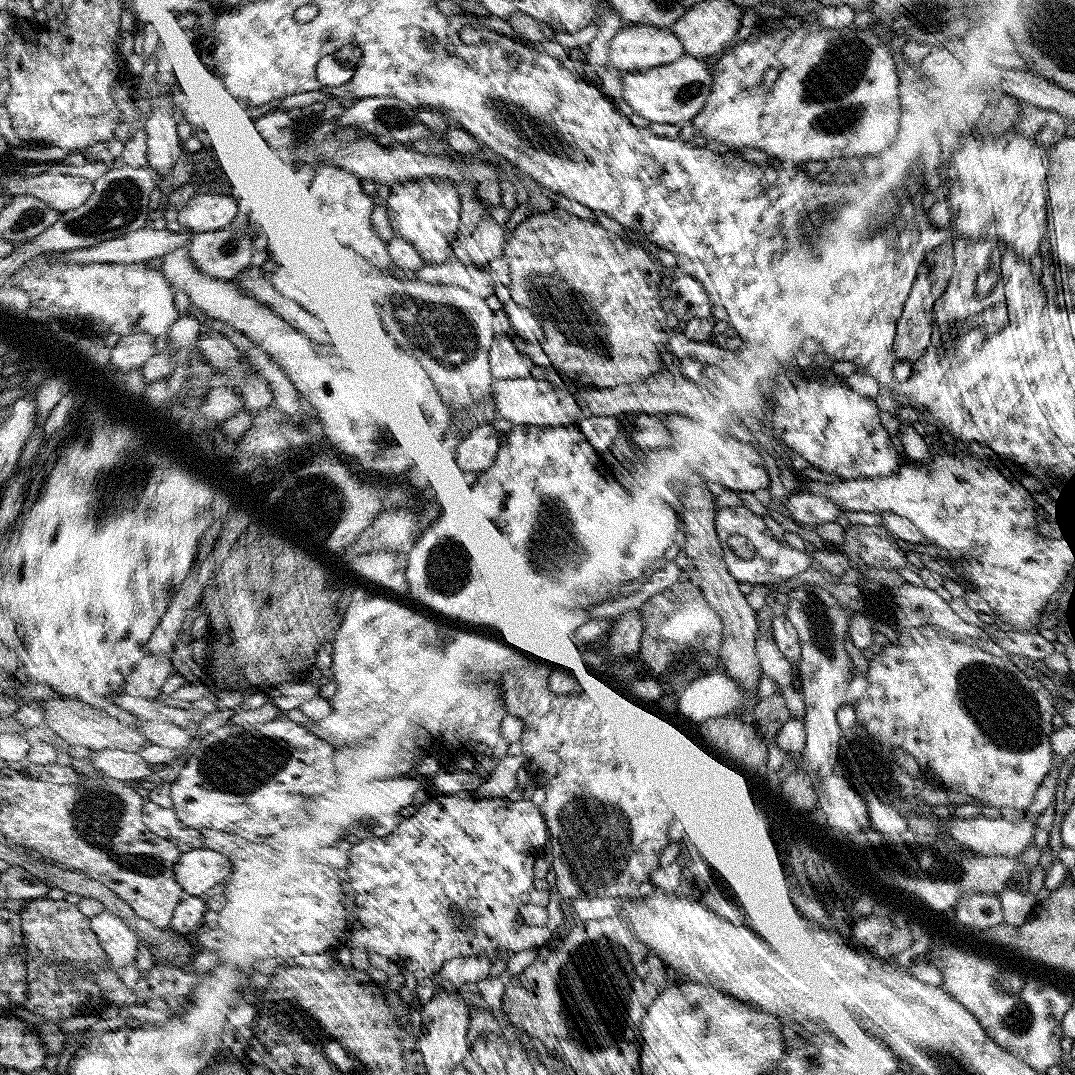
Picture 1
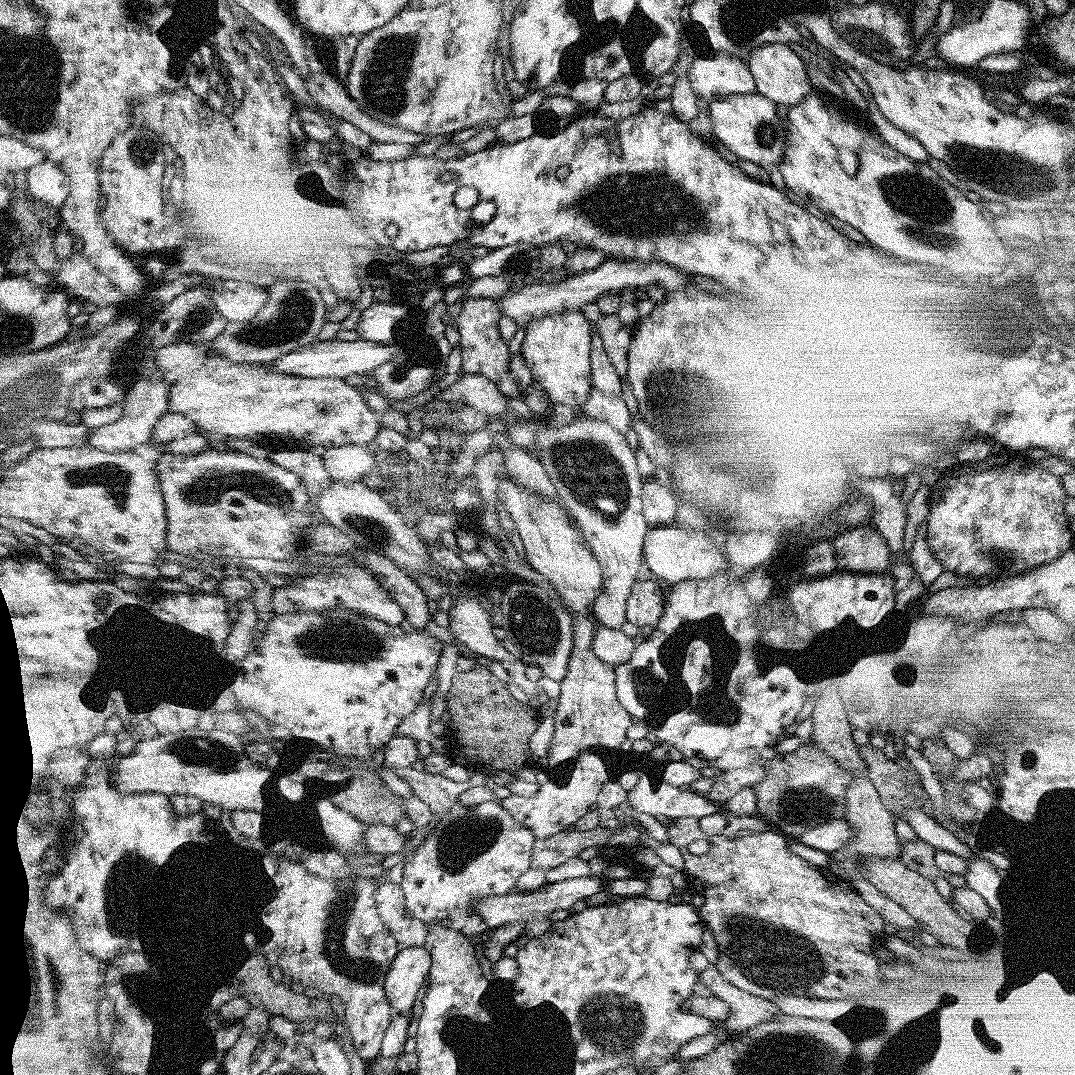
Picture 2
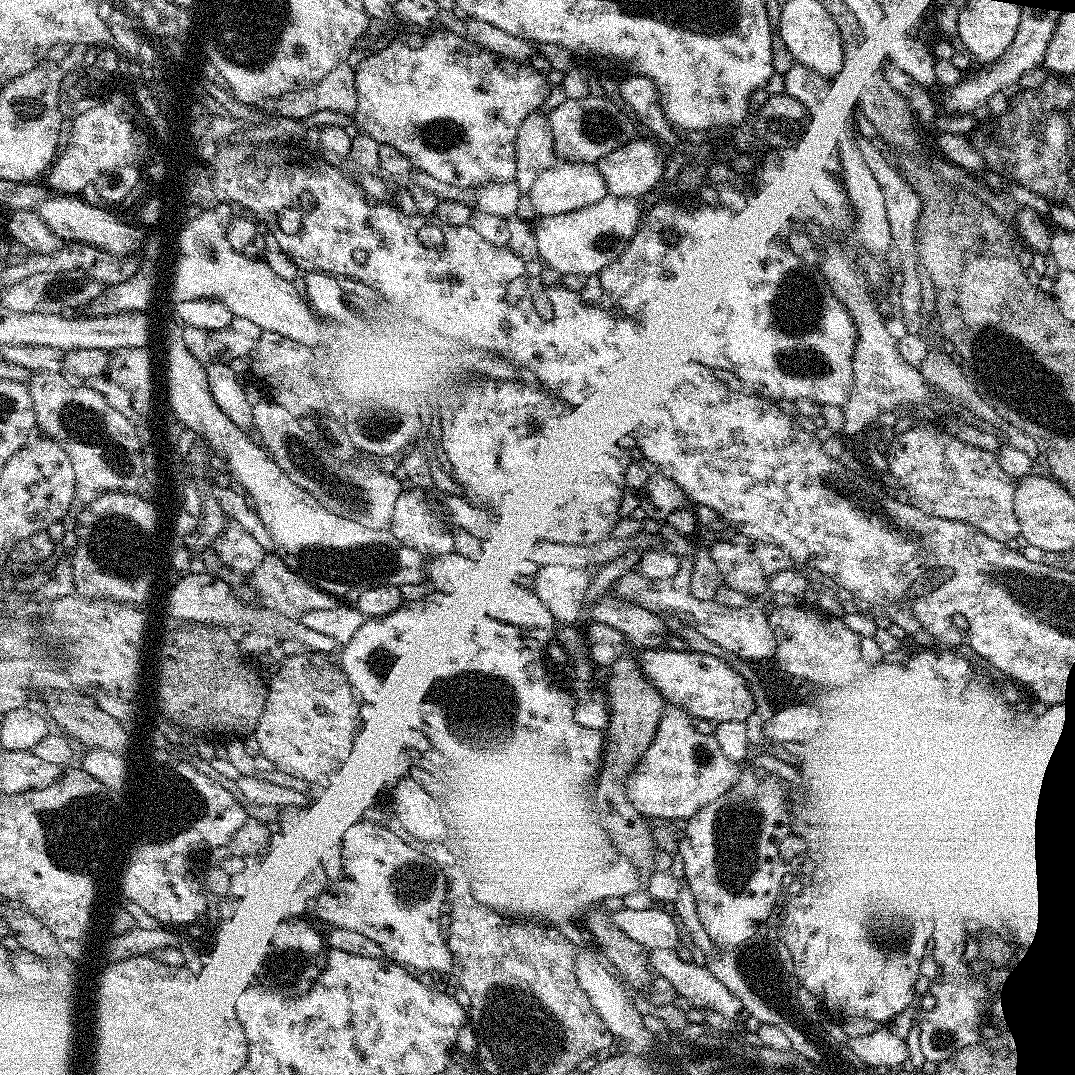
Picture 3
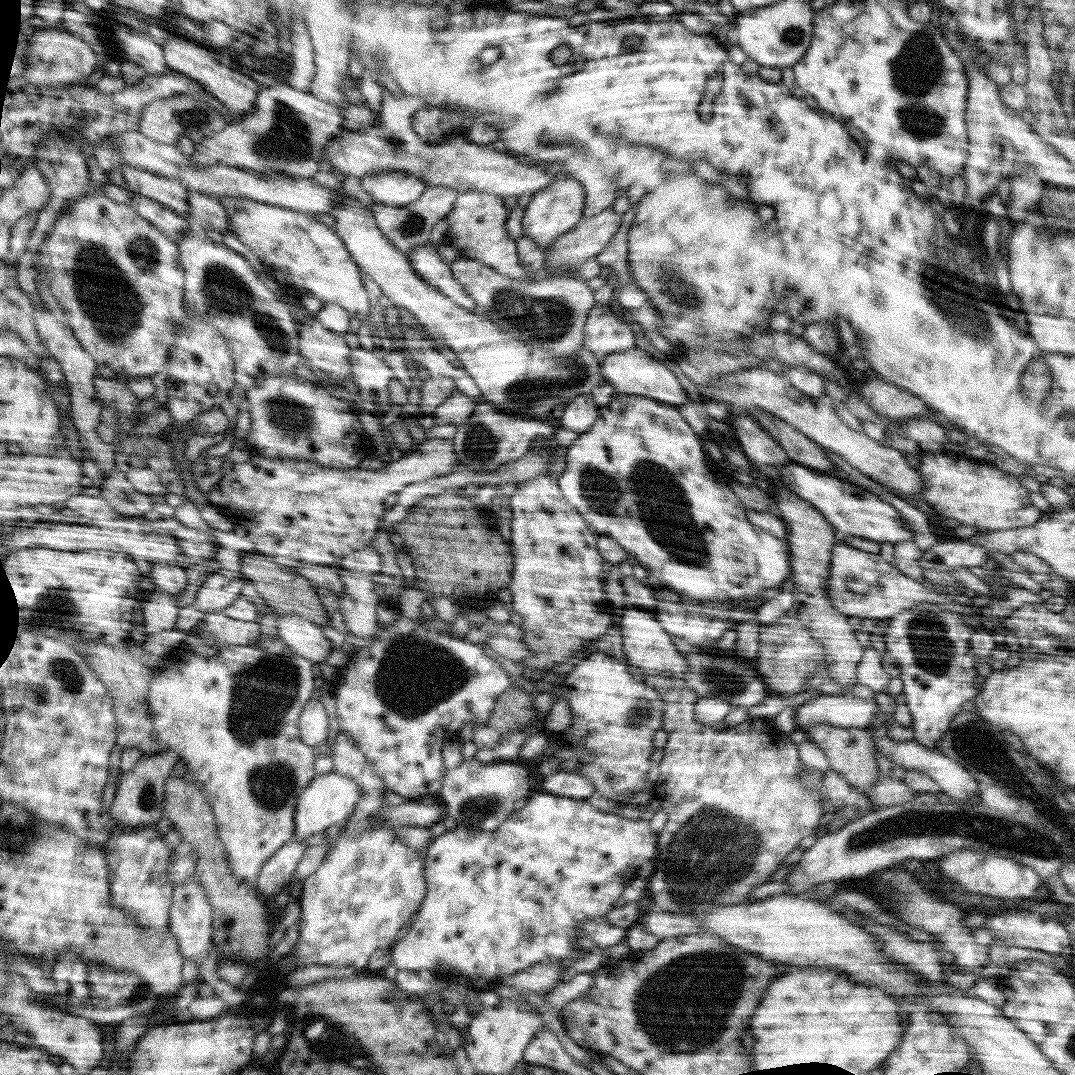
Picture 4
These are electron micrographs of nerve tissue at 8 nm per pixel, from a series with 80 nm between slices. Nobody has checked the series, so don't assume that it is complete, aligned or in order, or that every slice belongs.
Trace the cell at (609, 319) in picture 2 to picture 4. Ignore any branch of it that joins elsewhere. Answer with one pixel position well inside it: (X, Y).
(589, 239)

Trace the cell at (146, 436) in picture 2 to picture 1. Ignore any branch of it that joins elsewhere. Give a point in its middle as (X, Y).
(118, 208)

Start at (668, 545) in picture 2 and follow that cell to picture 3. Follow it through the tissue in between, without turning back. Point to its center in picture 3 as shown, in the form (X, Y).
(452, 574)

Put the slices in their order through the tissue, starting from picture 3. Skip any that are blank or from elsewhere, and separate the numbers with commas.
3, 4, 1, 2

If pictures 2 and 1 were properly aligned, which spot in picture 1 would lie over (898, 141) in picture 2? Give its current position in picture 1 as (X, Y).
(827, 21)

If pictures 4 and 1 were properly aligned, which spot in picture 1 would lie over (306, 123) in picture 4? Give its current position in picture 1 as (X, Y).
(135, 187)

